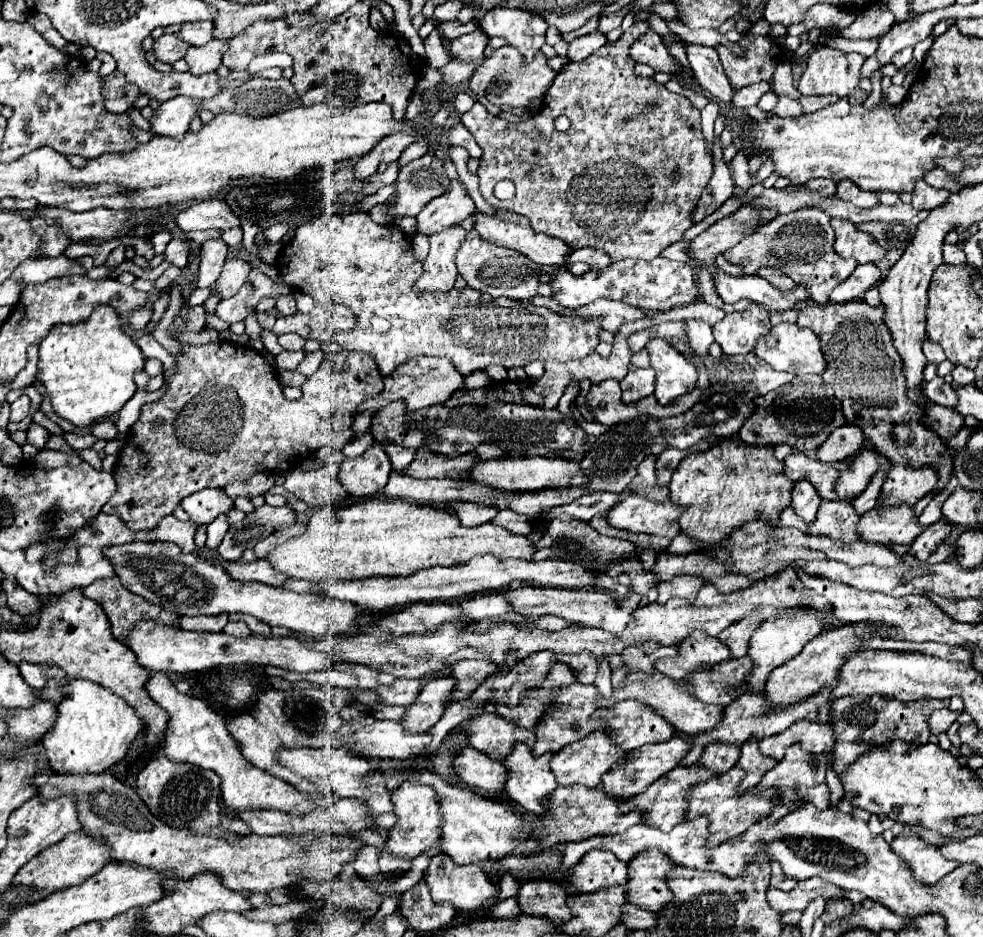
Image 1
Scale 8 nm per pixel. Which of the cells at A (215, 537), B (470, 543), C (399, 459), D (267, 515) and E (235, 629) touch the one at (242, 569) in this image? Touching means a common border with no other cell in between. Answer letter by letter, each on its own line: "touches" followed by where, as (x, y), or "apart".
A: apart
B: touches (275, 569)
C: apart
D: touches (231, 560)
E: apart

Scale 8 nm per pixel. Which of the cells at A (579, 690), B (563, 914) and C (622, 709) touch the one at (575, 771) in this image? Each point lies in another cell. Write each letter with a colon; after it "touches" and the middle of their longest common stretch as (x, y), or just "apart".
A: touches (579, 739)
B: apart
C: touches (614, 742)

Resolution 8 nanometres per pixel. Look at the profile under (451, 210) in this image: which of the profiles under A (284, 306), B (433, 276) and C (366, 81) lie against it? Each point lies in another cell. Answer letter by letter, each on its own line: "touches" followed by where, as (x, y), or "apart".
A: apart
B: touches (443, 229)
C: apart

